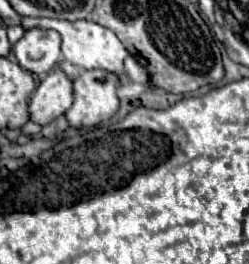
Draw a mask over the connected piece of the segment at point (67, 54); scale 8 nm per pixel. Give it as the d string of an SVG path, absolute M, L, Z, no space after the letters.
M21 18L21 28L23 30L33 30L33 28L57 30L61 34L61 52L63 52L63 58L67 62L71 62L73 66L85 68L85 70L103 68L107 72L117 74L119 78L125 76L125 72L123 72L123 60L127 56L125 46L119 42L119 38L111 30L107 30L105 26L99 26L97 22L91 22L91 20L69 22L69 20L53 20L53 18Z

